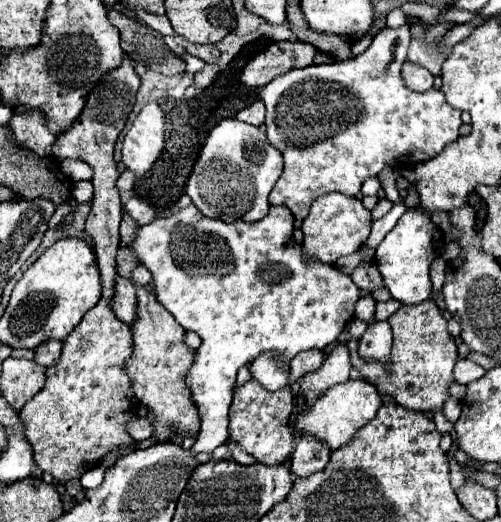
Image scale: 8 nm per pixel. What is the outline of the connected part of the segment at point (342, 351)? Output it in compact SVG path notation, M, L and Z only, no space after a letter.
M348 334L346 336L342 336L340 340L338 340L338 344L334 346L334 350L326 356L326 360L324 360L324 364L318 368L318 370L314 370L314 372L310 372L310 374L306 374L300 382L302 382L302 390L300 390L300 394L304 396L304 402L308 402L308 404L312 404L326 388L330 388L330 386L334 386L334 384L342 384L342 382L346 382L350 376L350 370L352 370L352 364L350 364L350 356L348 356Z

